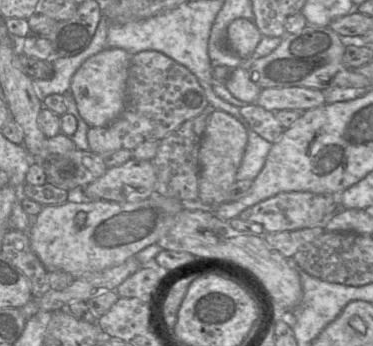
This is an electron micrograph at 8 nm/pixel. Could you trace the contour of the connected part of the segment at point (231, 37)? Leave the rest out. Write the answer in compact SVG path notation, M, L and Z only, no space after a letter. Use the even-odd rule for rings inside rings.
M235 19L227 28L227 48L246 60L251 57L262 37L254 21Z

